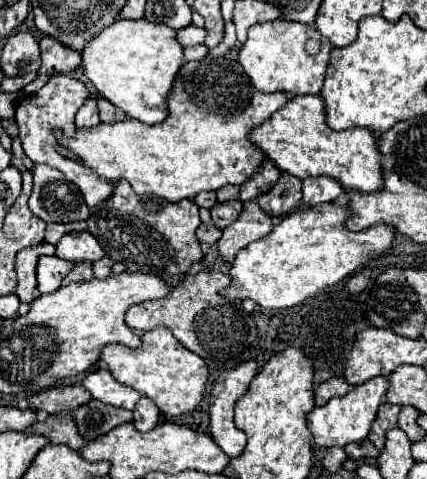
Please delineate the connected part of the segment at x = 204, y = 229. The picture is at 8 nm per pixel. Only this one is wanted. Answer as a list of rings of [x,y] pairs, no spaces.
[[[201,223],[197,229],[197,239],[201,243],[217,243],[221,239],[221,229],[217,229],[213,223]]]

